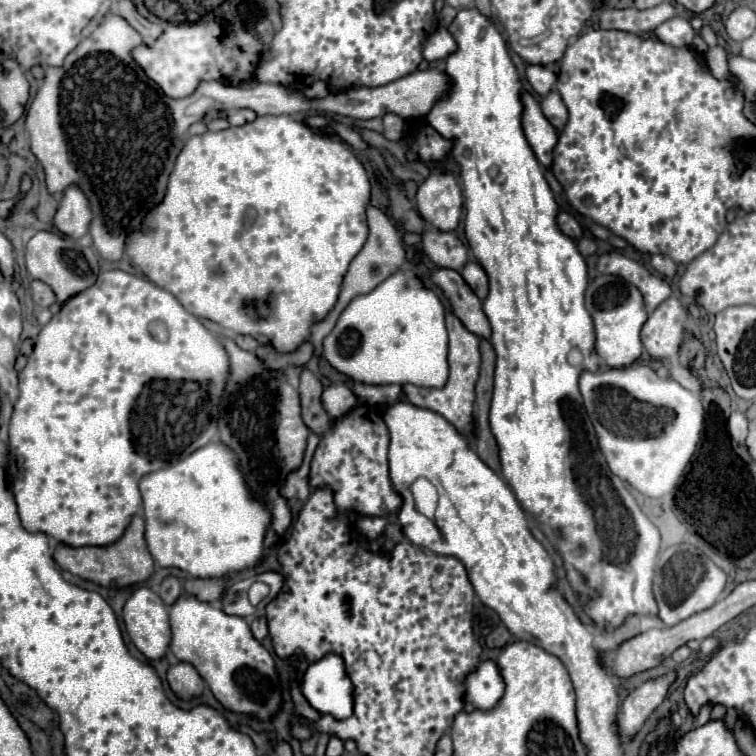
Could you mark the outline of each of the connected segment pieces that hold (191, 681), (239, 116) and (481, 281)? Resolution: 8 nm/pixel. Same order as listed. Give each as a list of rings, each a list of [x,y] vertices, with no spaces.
[[[182,661],[182,663],[170,665],[166,679],[172,691],[182,699],[192,699],[192,697],[202,695],[204,679],[198,675],[198,671],[190,663]]]
[[[238,109],[238,111],[234,111],[234,113],[228,115],[230,125],[244,125],[248,121],[254,121],[254,119],[256,119],[256,113],[250,111],[250,109]]]
[[[476,261],[466,263],[466,267],[462,269],[462,277],[474,289],[474,293],[478,295],[478,299],[484,299],[488,295],[488,275],[482,269],[480,263],[476,263]]]

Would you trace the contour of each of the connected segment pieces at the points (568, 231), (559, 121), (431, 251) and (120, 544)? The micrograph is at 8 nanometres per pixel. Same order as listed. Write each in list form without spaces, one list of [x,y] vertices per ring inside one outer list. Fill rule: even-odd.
[[[560,211],[558,217],[556,217],[556,221],[558,221],[558,227],[560,227],[560,231],[562,231],[564,235],[568,235],[568,237],[572,237],[572,239],[578,239],[578,237],[582,235],[582,227],[578,225],[578,221],[576,221],[570,213]]]
[[[550,91],[546,97],[542,97],[540,101],[542,105],[542,111],[546,115],[546,119],[556,127],[556,129],[562,129],[568,121],[568,111],[566,111],[566,105],[560,97],[558,91]]]
[[[426,225],[422,231],[422,247],[430,263],[438,267],[460,271],[468,261],[468,251],[454,233],[444,233],[430,225]]]
[[[134,515],[124,535],[106,547],[68,547],[64,543],[58,543],[54,549],[54,561],[60,569],[66,569],[72,575],[98,583],[102,587],[126,587],[132,583],[140,583],[148,579],[154,569],[154,561],[144,541],[144,519],[140,515]]]

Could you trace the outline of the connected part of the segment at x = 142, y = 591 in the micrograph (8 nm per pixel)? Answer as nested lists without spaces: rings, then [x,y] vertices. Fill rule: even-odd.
[[[136,587],[122,609],[122,619],[132,643],[148,657],[160,659],[170,645],[168,607],[158,593],[148,587]]]

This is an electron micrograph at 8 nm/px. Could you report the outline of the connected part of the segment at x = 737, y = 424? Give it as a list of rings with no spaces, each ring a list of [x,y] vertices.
[[[734,411],[728,419],[728,433],[736,443],[744,443],[746,435],[748,435],[748,419],[742,413]]]

